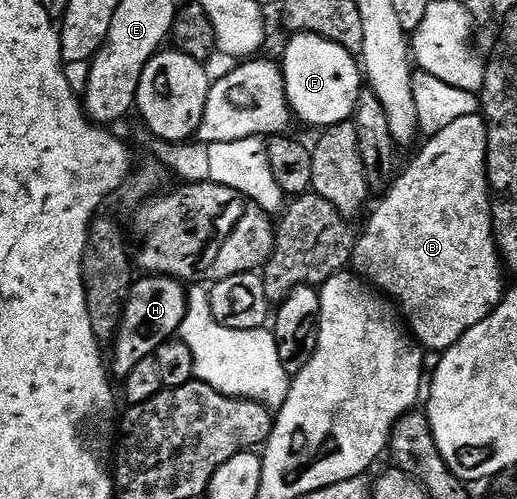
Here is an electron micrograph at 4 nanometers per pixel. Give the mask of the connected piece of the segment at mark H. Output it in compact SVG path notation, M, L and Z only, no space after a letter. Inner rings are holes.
M146 274L146 279L138 278L129 289L125 299L125 308L121 311L121 323L117 326L113 343L113 363L111 359L111 375L114 380L123 381L139 361L153 358L155 349L180 332L187 306L187 287L182 280L171 279L168 275Z

